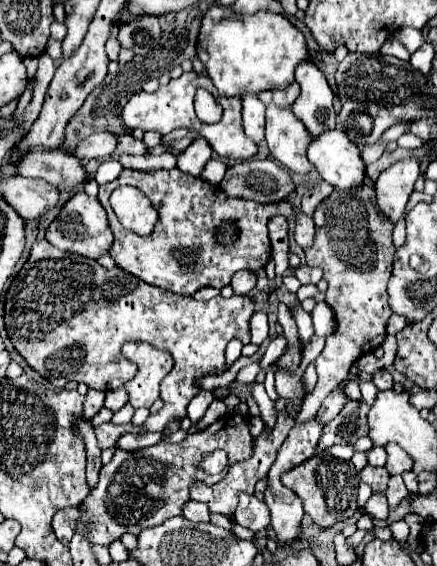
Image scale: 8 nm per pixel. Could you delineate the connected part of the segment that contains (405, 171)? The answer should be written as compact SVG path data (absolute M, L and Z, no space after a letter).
M401 159L393 163L389 169L385 169L377 183L377 205L379 209L395 223L403 215L403 209L407 205L407 199L413 191L415 179L419 177L419 159Z

